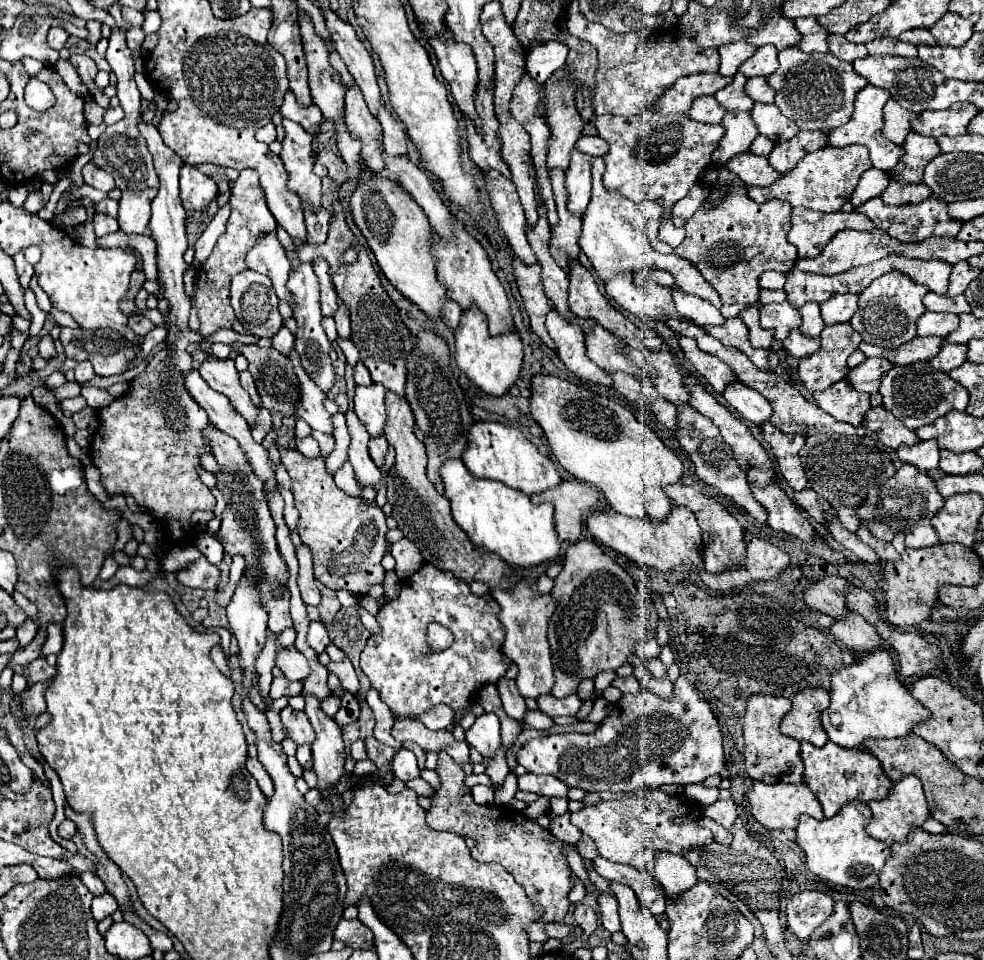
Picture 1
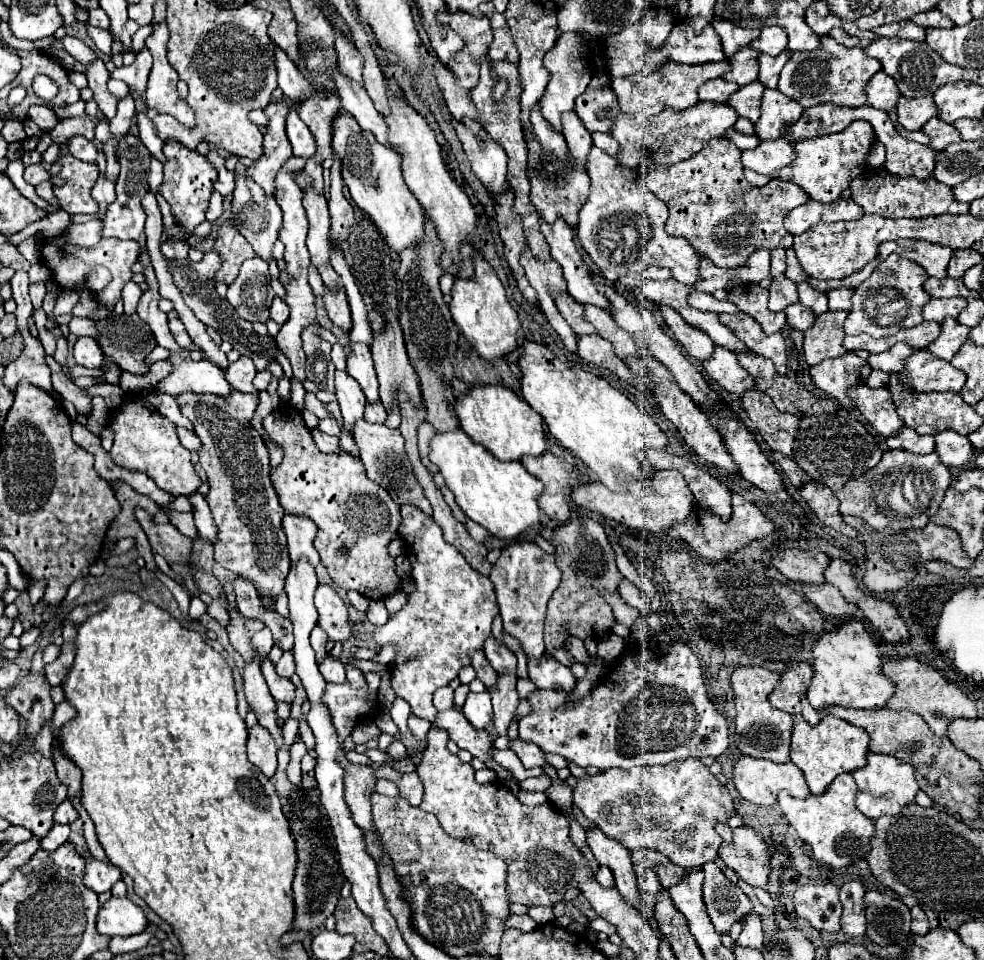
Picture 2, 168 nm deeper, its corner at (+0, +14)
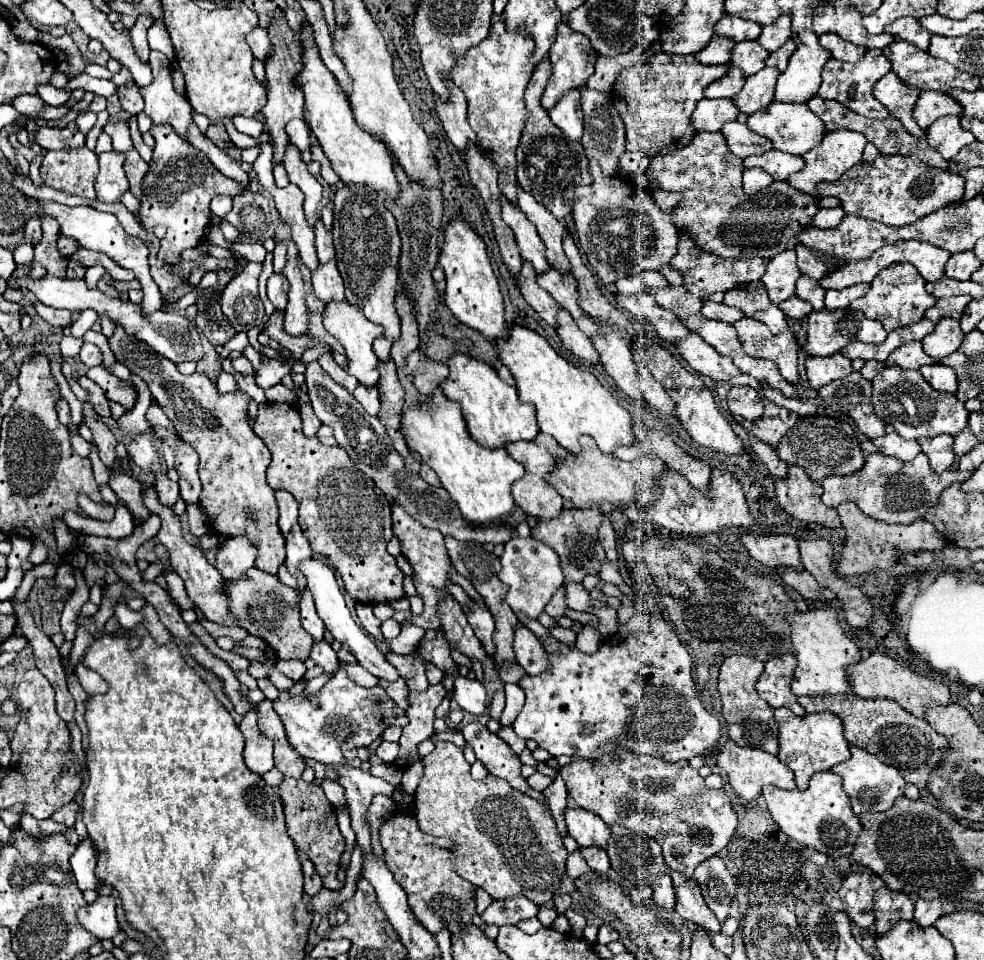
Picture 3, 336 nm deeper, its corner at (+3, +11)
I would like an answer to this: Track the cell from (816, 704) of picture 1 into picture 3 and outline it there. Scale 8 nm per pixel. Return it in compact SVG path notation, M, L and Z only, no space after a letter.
M783 654L765 662L765 670L759 676L755 688L759 696L771 706L785 706L793 710L797 716L805 716L805 710L797 704L797 696L789 688L789 676L793 674L797 660L793 654Z

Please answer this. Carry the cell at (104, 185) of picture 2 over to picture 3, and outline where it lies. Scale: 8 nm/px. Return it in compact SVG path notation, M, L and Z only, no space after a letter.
M105 152L99 154L99 174L97 174L97 200L101 202L117 202L123 192L127 192L127 178L123 172L125 154L121 152Z

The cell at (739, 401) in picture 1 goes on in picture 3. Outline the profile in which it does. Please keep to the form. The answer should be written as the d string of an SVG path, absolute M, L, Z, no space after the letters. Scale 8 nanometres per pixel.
M689 332L691 336L683 338L683 340L675 340L675 346L679 350L679 354L683 356L683 360L699 374L709 376L713 380L729 380L733 376L739 374L737 366L721 356L717 350L713 350L713 346L709 346L705 340L701 340L701 336L697 336L695 332Z

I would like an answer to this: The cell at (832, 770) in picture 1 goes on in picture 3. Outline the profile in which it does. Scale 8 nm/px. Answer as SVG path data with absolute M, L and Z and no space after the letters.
M775 708L773 714L777 720L777 728L779 728L779 754L777 754L777 758L785 766L791 768L799 790L807 788L809 778L815 772L831 770L835 764L849 758L849 742L843 736L843 726L841 726L839 716L835 716L833 712L795 716L787 708Z

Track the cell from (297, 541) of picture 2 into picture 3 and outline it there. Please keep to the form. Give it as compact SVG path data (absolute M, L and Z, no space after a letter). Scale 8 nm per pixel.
M287 490L275 492L277 508L279 508L279 528L281 532L289 532L293 522L297 522L297 500Z

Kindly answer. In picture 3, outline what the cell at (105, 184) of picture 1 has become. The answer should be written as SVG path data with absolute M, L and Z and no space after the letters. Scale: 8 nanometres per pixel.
M69 122L63 128L51 128L47 124L39 124L35 132L35 142L45 150L61 150L83 146L85 136L79 132L75 122Z

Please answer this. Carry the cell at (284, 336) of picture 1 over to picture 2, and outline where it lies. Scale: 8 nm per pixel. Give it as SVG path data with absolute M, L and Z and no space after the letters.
M276 297L270 307L270 319L276 321L278 325L284 325L288 321L288 305L280 297Z

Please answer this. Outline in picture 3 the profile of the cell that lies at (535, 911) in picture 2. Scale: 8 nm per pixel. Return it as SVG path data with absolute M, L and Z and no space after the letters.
M511 896L507 900L493 900L487 910L481 914L481 920L485 924L505 926L505 924L517 924L521 920L537 916L539 906L527 900L525 896Z

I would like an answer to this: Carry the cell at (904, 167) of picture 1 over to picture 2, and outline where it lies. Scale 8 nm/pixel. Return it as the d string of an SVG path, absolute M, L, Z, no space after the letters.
M936 117L930 119L930 121L922 127L922 131L928 133L928 137L930 137L928 147L934 149L934 151L940 151L940 149L944 149L944 147L950 145L950 143L960 141L960 135L956 133L956 129L954 129L952 125L948 125L948 123L936 119Z

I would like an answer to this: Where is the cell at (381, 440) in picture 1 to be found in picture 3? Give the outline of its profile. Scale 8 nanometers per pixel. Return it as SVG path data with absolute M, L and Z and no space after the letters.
M357 384L355 392L353 392L355 400L361 402L361 406L369 412L369 414L377 414L377 408L379 408L379 392L377 392L377 386L363 386L363 384Z

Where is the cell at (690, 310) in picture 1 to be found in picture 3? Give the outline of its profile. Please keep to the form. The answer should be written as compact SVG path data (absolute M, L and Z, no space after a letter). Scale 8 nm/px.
M705 302L701 308L701 314L709 320L721 320L727 324L733 324L733 322L745 318L745 314L739 308L729 308L725 304L715 304L715 302Z

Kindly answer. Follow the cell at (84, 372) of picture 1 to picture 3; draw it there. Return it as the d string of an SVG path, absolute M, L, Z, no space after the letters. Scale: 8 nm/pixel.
M83 344L81 346L81 354L79 354L79 360L87 366L101 366L103 364L103 354L99 350L99 346L95 344Z

